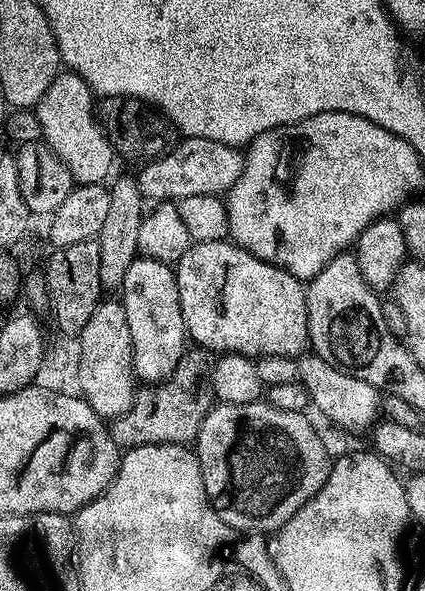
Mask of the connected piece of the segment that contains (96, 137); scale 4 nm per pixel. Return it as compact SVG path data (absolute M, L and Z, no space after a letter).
M62 69L55 80L51 80L51 88L43 92L35 109L44 145L63 164L67 164L74 183L104 183L110 177L109 169L113 166L115 151L109 137L101 129L101 123L97 121L95 95L87 80L80 78L74 70Z

